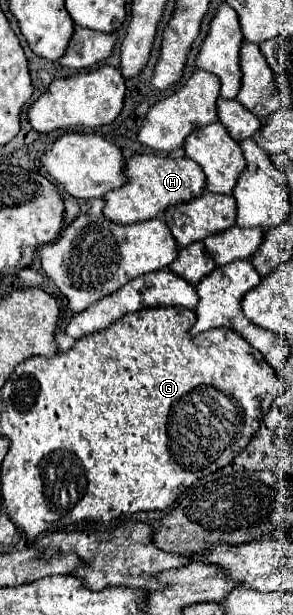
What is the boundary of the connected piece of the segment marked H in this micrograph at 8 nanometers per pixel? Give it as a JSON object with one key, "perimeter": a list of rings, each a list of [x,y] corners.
{"perimeter":[[[137,154],[125,162],[129,182],[105,196],[103,214],[121,226],[153,220],[175,204],[199,198],[205,190],[205,176],[201,166],[191,158],[169,158],[161,154]]]}

